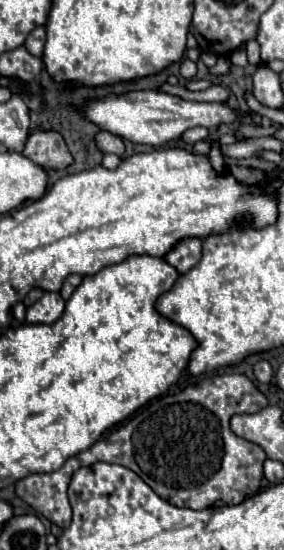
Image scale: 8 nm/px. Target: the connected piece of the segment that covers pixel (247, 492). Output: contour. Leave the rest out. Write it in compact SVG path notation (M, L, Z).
M244 374L204 378L178 394L166 394L148 402L92 448L66 460L60 470L22 478L16 484L16 494L38 514L66 530L66 526L70 526L72 508L66 494L68 480L64 482L62 476L72 476L80 466L100 460L134 470L160 498L174 506L202 510L216 502L238 504L258 492L266 452L258 444L236 436L230 428L230 418L234 414L260 412L266 406L268 398Z

